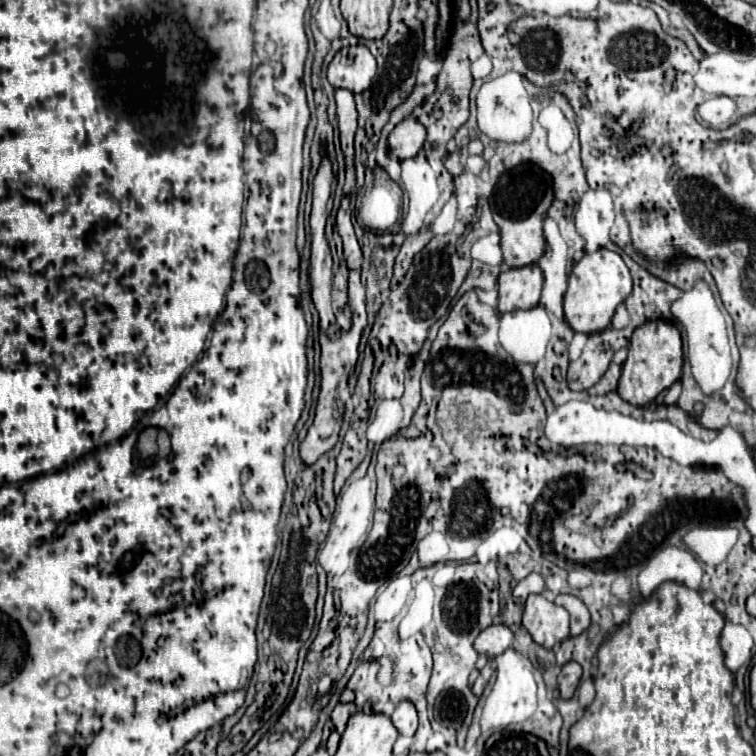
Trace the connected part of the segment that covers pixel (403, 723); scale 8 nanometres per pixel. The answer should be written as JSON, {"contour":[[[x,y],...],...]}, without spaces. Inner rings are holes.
{"contour":[[[401,702],[391,714],[391,722],[401,736],[413,736],[417,730],[417,712],[411,702]]]}

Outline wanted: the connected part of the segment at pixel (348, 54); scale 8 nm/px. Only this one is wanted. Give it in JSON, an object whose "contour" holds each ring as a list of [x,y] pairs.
{"contour":[[[361,44],[341,48],[335,54],[335,58],[327,70],[327,78],[329,78],[331,86],[347,88],[355,94],[367,90],[377,72],[377,64],[371,58],[373,58],[373,54]]]}

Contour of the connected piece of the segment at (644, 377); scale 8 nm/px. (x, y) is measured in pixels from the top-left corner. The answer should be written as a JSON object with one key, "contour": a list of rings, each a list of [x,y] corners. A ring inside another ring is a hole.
{"contour":[[[649,320],[633,332],[629,344],[629,356],[621,366],[621,378],[617,392],[619,396],[633,406],[651,404],[665,388],[675,384],[681,378],[683,368],[683,350],[681,350],[681,334],[679,330],[665,320]]]}

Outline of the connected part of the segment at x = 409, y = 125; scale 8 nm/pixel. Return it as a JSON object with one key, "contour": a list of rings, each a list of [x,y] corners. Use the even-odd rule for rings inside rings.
{"contour":[[[405,118],[395,126],[395,130],[389,134],[389,148],[395,152],[399,160],[407,160],[417,156],[417,152],[423,148],[425,142],[425,128],[413,120]]]}

